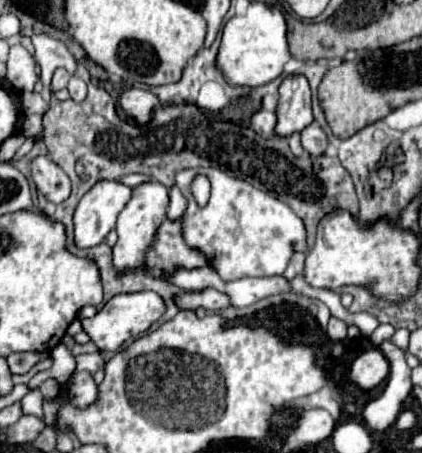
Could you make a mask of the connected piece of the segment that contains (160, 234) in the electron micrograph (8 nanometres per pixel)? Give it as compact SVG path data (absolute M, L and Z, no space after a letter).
M164 219L152 239L150 249L146 251L144 273L152 275L152 269L158 267L164 271L164 275L174 275L178 269L200 269L204 265L204 255L186 247L180 221Z

